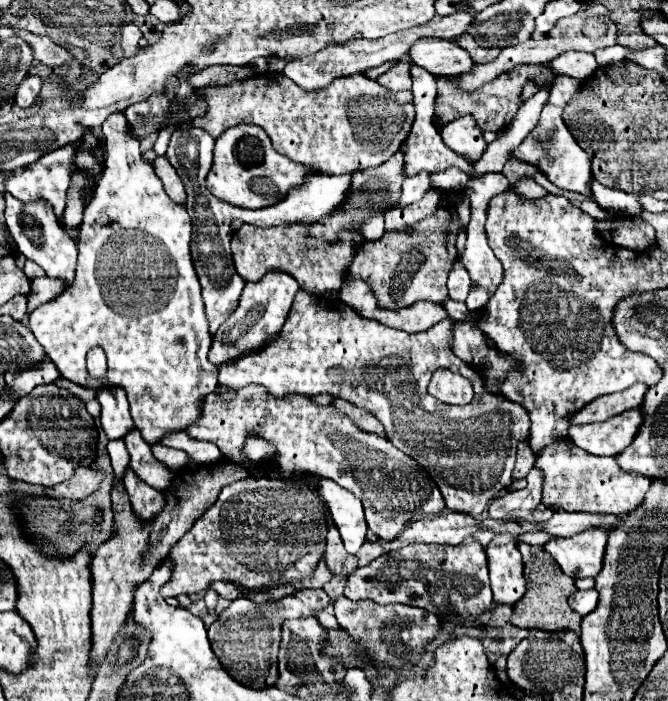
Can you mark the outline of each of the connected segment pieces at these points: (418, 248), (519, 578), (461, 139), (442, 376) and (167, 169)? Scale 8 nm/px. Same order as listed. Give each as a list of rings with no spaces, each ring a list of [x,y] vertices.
[[[446,194],[440,200],[440,208],[448,208],[452,218],[446,222],[432,216],[420,220],[420,224],[408,228],[408,232],[384,232],[384,236],[376,242],[366,242],[354,256],[350,264],[350,274],[360,276],[370,282],[378,304],[386,310],[406,308],[412,302],[420,300],[444,300],[448,274],[458,260],[456,236],[466,226],[456,216],[456,194]]]
[[[496,534],[494,540],[488,546],[488,568],[490,568],[490,582],[492,582],[492,592],[494,592],[494,600],[502,602],[502,604],[516,604],[524,592],[526,592],[526,580],[524,580],[524,564],[522,564],[522,556],[516,550],[516,536],[510,534]]]
[[[462,116],[448,122],[442,132],[442,142],[468,162],[478,162],[486,150],[486,142],[474,116]]]
[[[446,370],[434,372],[432,382],[428,386],[428,392],[446,404],[460,404],[460,406],[468,404],[474,396],[472,384],[468,380],[460,378],[458,374],[446,372]]]
[[[158,156],[158,158],[152,162],[152,166],[154,166],[154,170],[156,170],[156,176],[162,180],[164,190],[166,190],[166,194],[172,198],[172,202],[183,205],[184,200],[186,200],[184,186],[182,186],[180,176],[176,174],[176,170],[168,164],[168,158],[166,158],[166,156]]]

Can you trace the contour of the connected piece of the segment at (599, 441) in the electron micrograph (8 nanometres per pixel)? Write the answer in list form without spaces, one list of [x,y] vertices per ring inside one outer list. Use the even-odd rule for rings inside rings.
[[[632,408],[606,422],[572,426],[568,434],[574,444],[586,452],[592,452],[596,456],[616,456],[616,452],[622,452],[632,442],[632,436],[636,436],[636,432],[640,430],[642,420],[644,410]]]

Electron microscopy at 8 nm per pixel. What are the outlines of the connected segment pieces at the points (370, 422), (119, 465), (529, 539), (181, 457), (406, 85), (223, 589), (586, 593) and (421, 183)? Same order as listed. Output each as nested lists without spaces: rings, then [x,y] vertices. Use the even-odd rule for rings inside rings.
[[[334,400],[332,406],[334,406],[338,412],[344,412],[346,416],[350,416],[352,422],[354,422],[356,426],[360,426],[362,430],[366,430],[366,432],[376,432],[376,434],[384,436],[382,424],[380,424],[374,416],[370,416],[366,410],[358,408],[358,406],[350,404],[350,402],[344,402],[344,400]]]
[[[124,440],[108,442],[108,454],[112,460],[112,468],[114,468],[114,484],[122,484],[122,478],[128,468],[128,460],[130,460],[130,456],[124,448]]]
[[[528,532],[518,536],[518,543],[542,546],[550,539],[556,538],[546,532]]]
[[[156,444],[155,448],[152,448],[152,453],[158,461],[164,463],[170,469],[183,469],[189,461],[189,457],[184,451],[162,444]]]
[[[398,62],[394,68],[378,76],[378,84],[382,84],[388,90],[410,90],[412,88],[412,76],[410,76],[410,62]]]
[[[214,582],[212,588],[214,588],[222,598],[228,598],[228,600],[234,600],[234,598],[242,598],[242,596],[244,596],[244,592],[242,592],[236,584],[232,584],[232,582]]]
[[[592,588],[592,590],[576,590],[570,598],[568,598],[568,604],[574,612],[578,612],[580,616],[586,616],[588,612],[592,612],[598,604],[598,592]]]
[[[420,172],[420,174],[412,176],[412,178],[406,178],[402,182],[402,196],[398,200],[398,206],[418,202],[428,190],[430,190],[430,174],[428,172]]]

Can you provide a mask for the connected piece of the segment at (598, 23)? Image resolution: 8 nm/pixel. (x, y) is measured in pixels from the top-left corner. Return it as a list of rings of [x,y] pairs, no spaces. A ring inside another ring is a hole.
[[[582,4],[580,10],[574,16],[560,20],[548,32],[548,36],[544,40],[532,40],[530,38],[530,40],[526,40],[522,44],[508,46],[508,48],[504,48],[498,54],[496,60],[472,68],[472,72],[468,72],[468,76],[454,76],[452,80],[456,80],[458,88],[462,88],[466,92],[474,92],[482,84],[488,84],[496,76],[502,76],[504,72],[510,72],[512,68],[516,68],[520,64],[550,64],[554,58],[558,58],[560,54],[564,54],[568,50],[580,50],[580,52],[594,54],[598,48],[614,46],[616,44],[616,26],[614,26],[614,22],[610,22],[610,16],[608,14],[610,12],[604,6],[600,6],[600,4]]]

